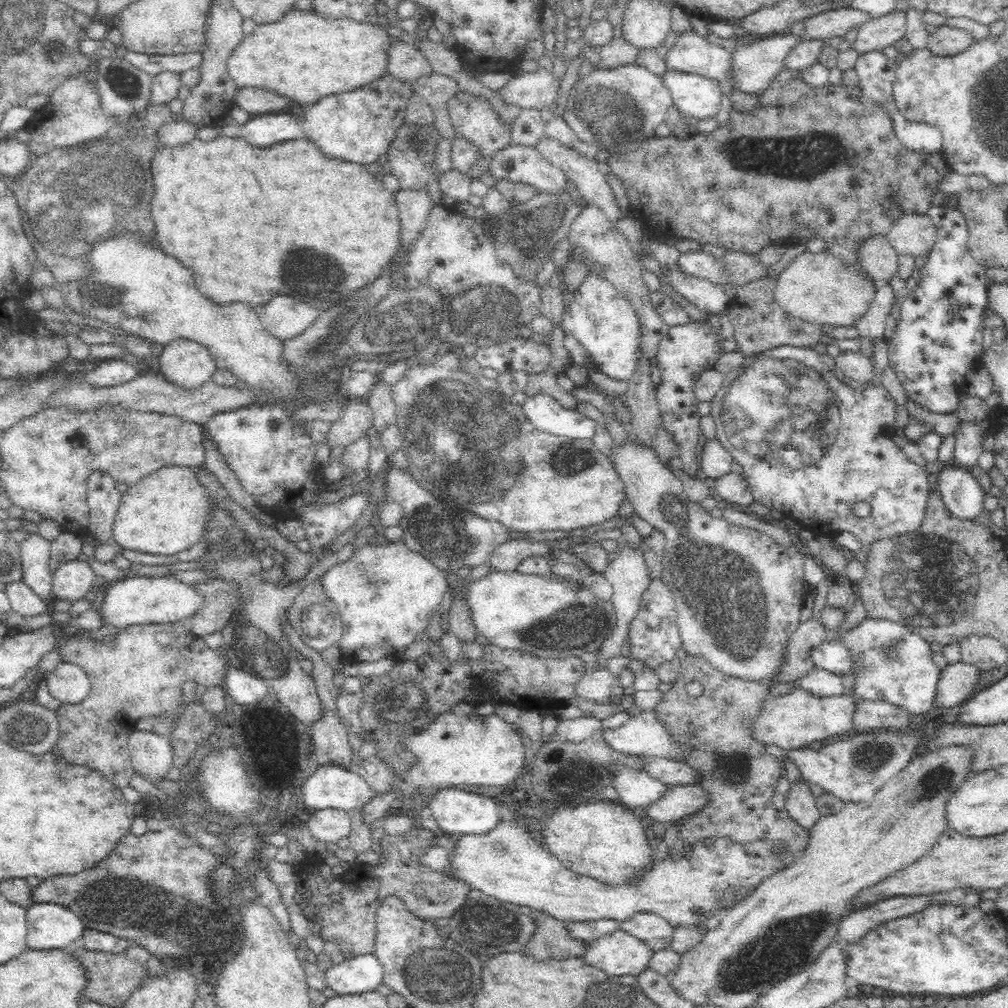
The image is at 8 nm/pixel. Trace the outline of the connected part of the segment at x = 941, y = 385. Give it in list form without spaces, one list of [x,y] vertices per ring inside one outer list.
[[[943,205],[932,206],[927,215],[936,225],[935,242],[928,253],[928,262],[921,269],[921,278],[914,293],[902,299],[901,317],[895,326],[891,341],[887,342],[889,365],[894,369],[908,397],[930,412],[954,413],[959,402],[959,393],[965,388],[966,374],[980,363],[983,353],[983,317],[988,306],[986,296],[985,268],[979,266],[966,249],[966,219],[956,209]]]

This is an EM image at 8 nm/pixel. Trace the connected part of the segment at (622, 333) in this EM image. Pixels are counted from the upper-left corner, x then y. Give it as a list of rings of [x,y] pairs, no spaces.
[[[594,273],[588,274],[573,294],[574,300],[563,314],[565,334],[574,336],[593,357],[594,368],[627,383],[636,368],[640,344],[640,323],[632,305],[611,282]]]

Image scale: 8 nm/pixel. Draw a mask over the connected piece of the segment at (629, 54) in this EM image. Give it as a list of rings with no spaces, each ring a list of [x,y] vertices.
[[[620,32],[604,45],[593,58],[593,63],[599,68],[616,68],[622,65],[634,64],[640,48],[630,44]]]

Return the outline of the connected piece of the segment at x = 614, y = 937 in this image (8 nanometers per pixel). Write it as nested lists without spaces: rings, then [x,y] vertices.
[[[622,929],[613,932],[611,935],[603,936],[589,943],[588,950],[583,954],[585,961],[606,974],[612,976],[638,976],[649,968],[648,963],[655,953],[643,940],[624,932]]]

